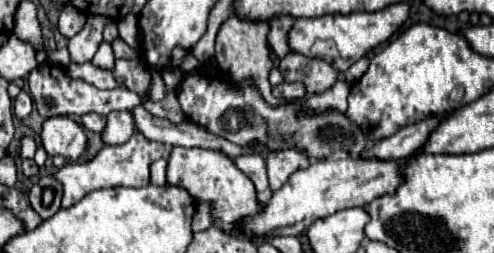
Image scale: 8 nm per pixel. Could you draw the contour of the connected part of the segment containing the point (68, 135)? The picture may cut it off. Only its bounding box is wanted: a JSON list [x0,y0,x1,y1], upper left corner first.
[41,116,89,160]

